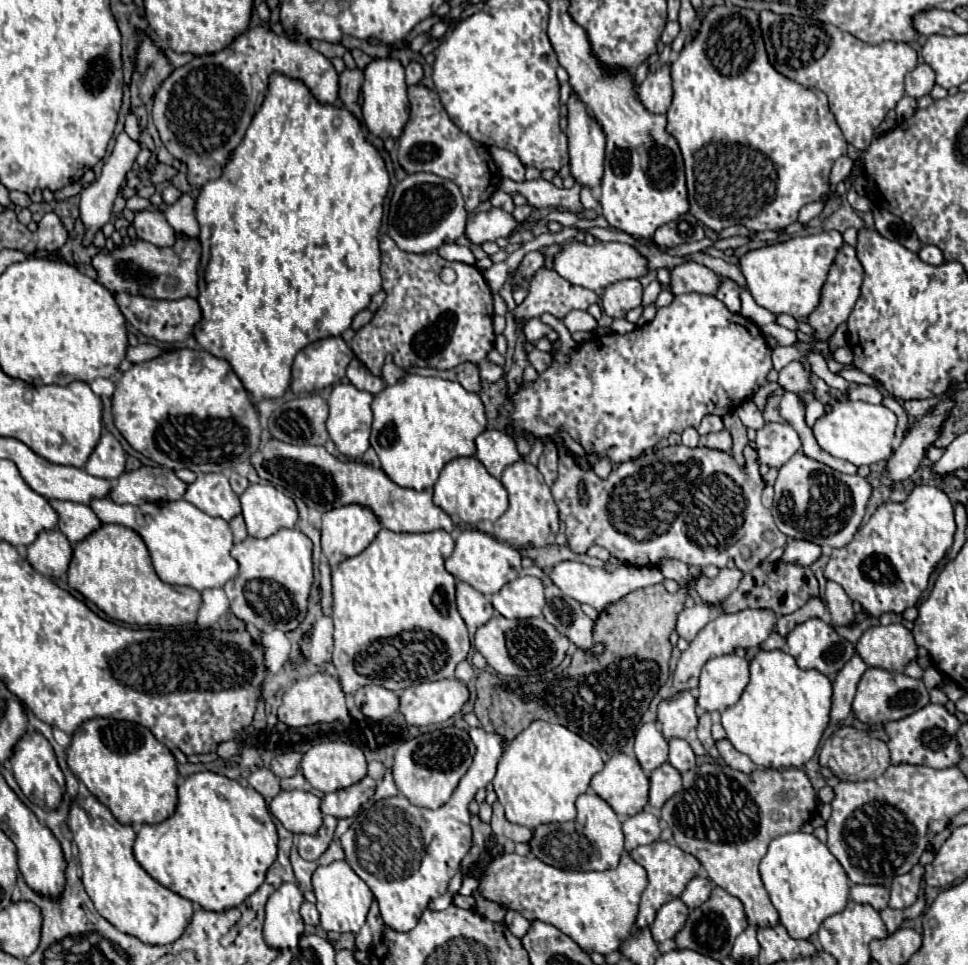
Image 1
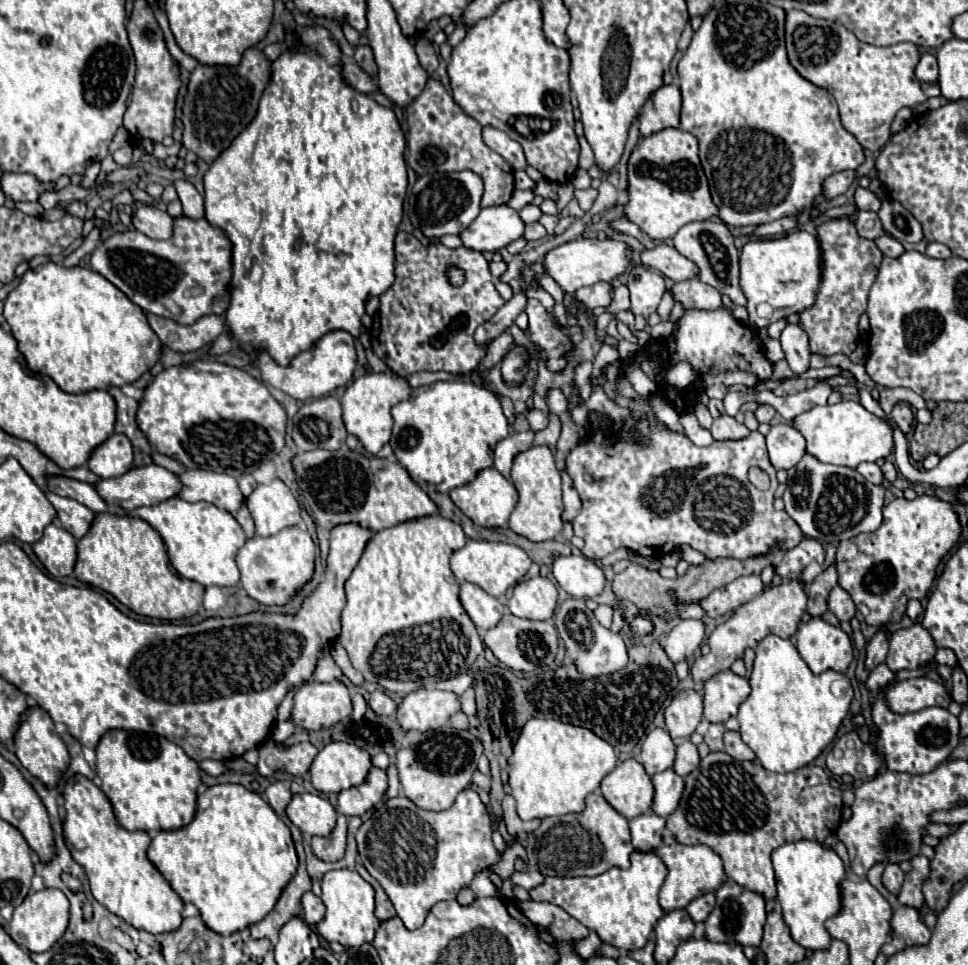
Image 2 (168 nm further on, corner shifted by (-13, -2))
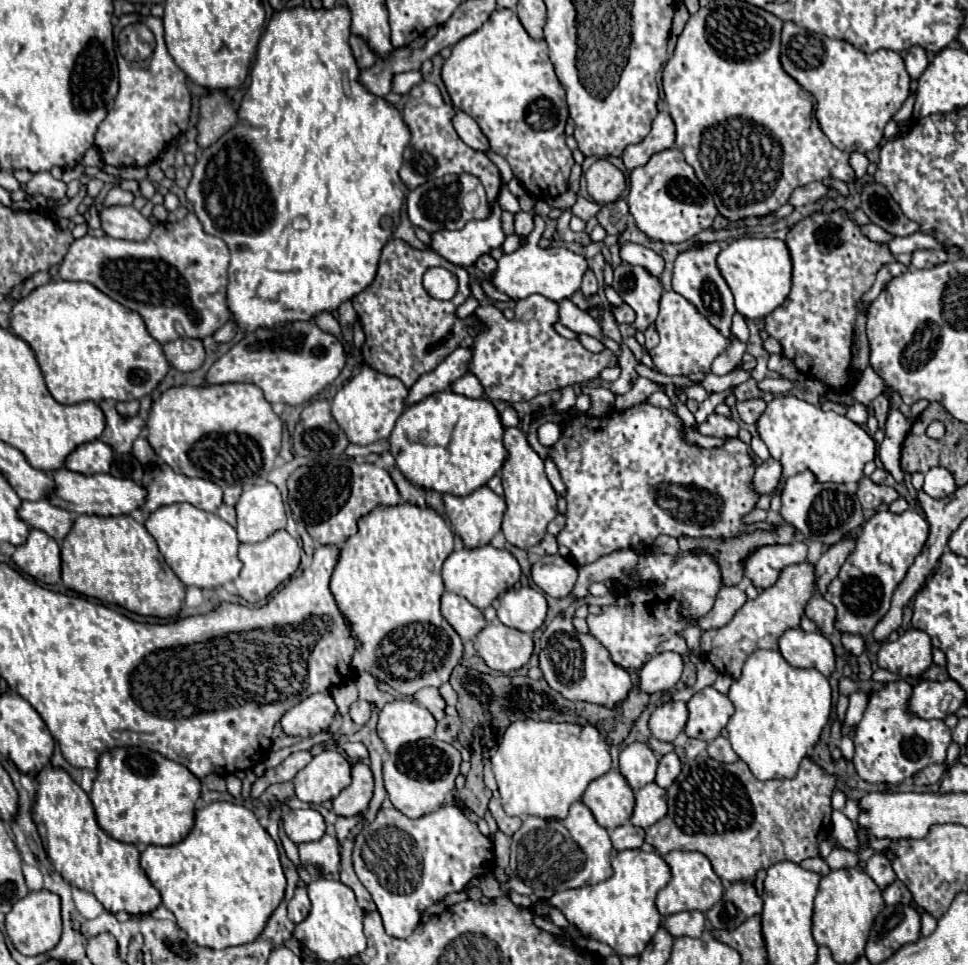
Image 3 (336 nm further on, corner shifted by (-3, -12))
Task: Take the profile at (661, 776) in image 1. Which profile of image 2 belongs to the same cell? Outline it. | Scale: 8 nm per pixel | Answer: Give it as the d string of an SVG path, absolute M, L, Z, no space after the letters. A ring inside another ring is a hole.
M663 770L663 772L655 774L651 780L653 780L653 786L657 782L657 790L653 796L651 810L665 818L677 808L677 804L681 800L681 792L685 788L685 782L673 770Z

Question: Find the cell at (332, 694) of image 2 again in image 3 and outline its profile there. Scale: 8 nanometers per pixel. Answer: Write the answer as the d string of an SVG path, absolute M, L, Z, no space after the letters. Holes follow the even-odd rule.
M311 694L297 706L289 708L281 718L281 728L287 736L313 736L327 730L337 716L337 706L329 694Z

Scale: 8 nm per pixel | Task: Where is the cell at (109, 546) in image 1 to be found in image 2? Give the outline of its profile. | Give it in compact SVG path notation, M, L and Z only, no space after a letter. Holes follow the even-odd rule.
M95 514L89 532L77 542L77 580L113 594L133 612L159 620L181 620L197 614L205 588L175 572L159 532L141 518Z

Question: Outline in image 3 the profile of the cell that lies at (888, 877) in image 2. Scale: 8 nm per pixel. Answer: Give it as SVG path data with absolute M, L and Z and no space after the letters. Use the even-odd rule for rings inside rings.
M875 854L867 860L867 866L865 866L865 872L871 876L871 880L879 886L879 890L885 890L889 884L893 884L895 880L895 872L891 868L891 862L881 856L881 854Z

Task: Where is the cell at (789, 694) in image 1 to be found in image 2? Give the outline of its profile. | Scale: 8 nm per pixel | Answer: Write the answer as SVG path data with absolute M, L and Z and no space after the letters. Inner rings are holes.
M767 636L755 648L749 686L751 694L737 714L741 738L771 772L793 772L811 764L835 738L853 698L847 676L835 670L813 674L791 640L779 636Z

